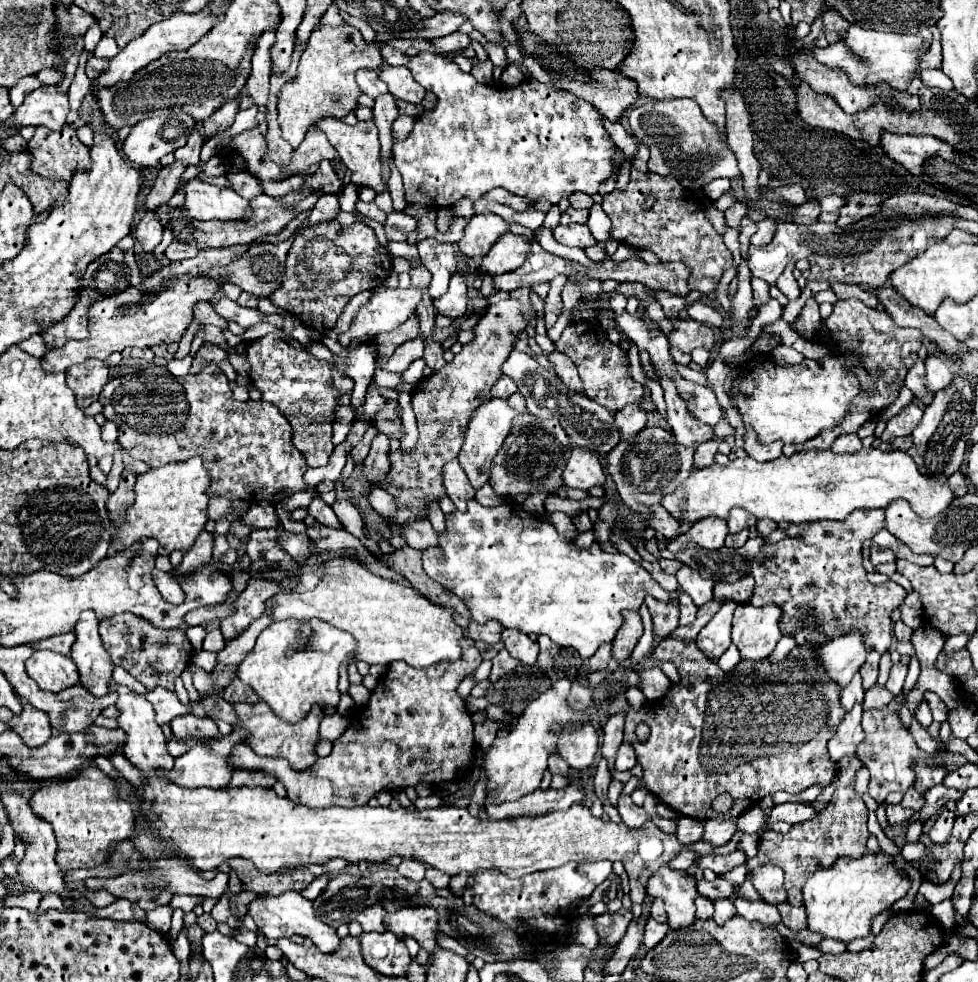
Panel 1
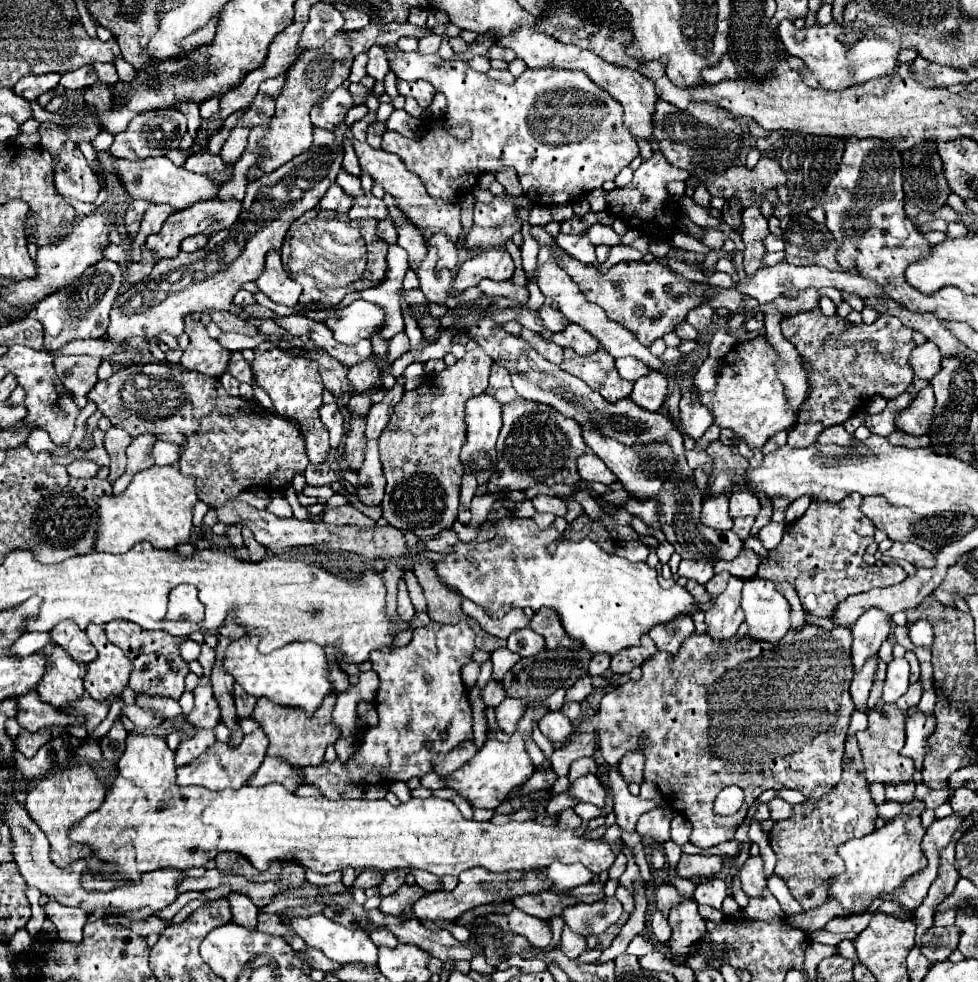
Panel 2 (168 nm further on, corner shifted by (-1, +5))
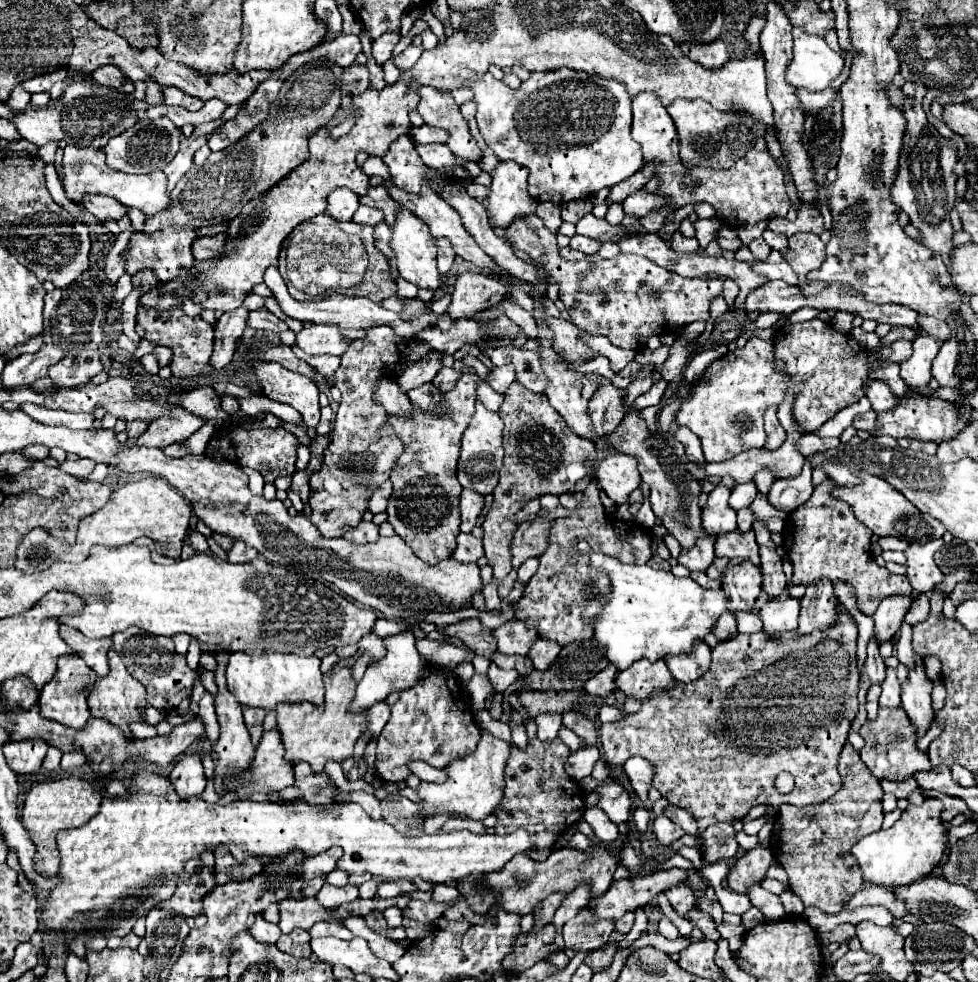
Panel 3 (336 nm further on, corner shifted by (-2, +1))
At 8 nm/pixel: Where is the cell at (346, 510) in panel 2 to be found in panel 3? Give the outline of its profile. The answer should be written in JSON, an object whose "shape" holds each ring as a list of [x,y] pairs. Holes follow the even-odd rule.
{"shape":[[[362,520],[358,528],[348,530],[344,536],[346,536],[348,540],[354,540],[356,544],[373,543],[380,538],[379,526],[376,526],[372,521]]]}

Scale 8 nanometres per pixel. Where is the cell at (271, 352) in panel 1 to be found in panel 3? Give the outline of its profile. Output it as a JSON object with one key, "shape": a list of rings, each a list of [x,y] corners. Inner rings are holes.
{"shape":[[[254,362],[254,374],[268,398],[290,404],[302,414],[302,422],[308,430],[316,428],[320,420],[320,404],[318,388],[310,378],[290,372],[276,362]]]}

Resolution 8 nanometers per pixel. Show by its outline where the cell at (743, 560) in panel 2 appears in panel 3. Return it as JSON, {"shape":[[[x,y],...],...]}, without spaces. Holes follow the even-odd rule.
{"shape":[[[730,532],[730,536],[718,536],[716,540],[716,556],[742,556],[752,560],[756,566],[760,564],[760,554],[758,554],[758,544],[754,538],[754,532]]]}

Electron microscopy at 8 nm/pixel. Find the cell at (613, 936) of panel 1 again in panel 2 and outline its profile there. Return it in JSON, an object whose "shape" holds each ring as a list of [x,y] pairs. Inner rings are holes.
{"shape":[[[623,912],[623,914],[621,914],[621,918],[619,918],[615,924],[611,924],[605,932],[587,936],[587,946],[589,946],[589,948],[595,948],[595,950],[605,950],[605,948],[609,948],[609,944],[615,940],[617,932],[621,930],[621,926],[625,924],[625,920],[627,920],[627,918],[629,918],[629,914],[627,914],[627,912]]]}

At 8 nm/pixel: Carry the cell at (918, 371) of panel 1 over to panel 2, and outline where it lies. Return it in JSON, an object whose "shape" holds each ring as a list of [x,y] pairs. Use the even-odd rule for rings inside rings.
{"shape":[[[927,386],[917,394],[913,404],[897,416],[897,420],[895,420],[897,428],[907,432],[907,434],[913,434],[913,436],[927,434],[931,420],[933,420],[933,406],[935,406],[933,388]]]}

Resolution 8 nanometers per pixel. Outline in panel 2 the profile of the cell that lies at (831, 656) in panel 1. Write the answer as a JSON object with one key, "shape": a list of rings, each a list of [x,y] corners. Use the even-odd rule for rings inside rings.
{"shape":[[[877,608],[867,610],[851,626],[851,634],[853,634],[851,660],[855,672],[859,672],[871,656],[877,656],[877,650],[883,644],[883,640],[889,636],[889,630],[891,630],[889,616]]]}

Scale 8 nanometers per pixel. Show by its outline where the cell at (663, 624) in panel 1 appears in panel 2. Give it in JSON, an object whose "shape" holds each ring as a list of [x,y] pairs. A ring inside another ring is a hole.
{"shape":[[[677,616],[677,620],[671,620],[669,624],[657,624],[657,628],[651,628],[649,636],[655,640],[659,650],[675,654],[681,642],[693,632],[693,620],[689,616]]]}

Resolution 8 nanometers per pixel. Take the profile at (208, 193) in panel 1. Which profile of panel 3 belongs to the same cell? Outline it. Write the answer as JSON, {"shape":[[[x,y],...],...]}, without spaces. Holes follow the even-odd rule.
{"shape":[[[68,144],[64,148],[64,158],[62,158],[62,184],[66,190],[66,196],[78,204],[84,200],[88,194],[102,194],[102,196],[112,196],[118,202],[122,202],[128,208],[138,208],[146,216],[156,214],[158,210],[164,210],[170,206],[170,196],[166,194],[166,174],[162,170],[134,176],[134,174],[124,174],[116,172],[112,168],[106,168],[102,150],[94,148],[80,148],[74,144]]]}

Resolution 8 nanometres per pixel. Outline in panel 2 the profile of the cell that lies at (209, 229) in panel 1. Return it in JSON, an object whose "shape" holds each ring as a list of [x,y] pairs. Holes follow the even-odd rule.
{"shape":[[[209,200],[209,202],[197,202],[193,204],[191,208],[187,210],[179,210],[179,212],[173,212],[159,234],[153,234],[149,236],[147,240],[147,246],[151,250],[155,250],[157,258],[173,258],[179,254],[179,244],[183,238],[187,236],[197,236],[197,234],[203,234],[203,236],[213,236],[213,232],[219,232],[219,230],[225,230],[225,228],[231,228],[235,222],[237,222],[237,216],[241,214],[241,200]]]}

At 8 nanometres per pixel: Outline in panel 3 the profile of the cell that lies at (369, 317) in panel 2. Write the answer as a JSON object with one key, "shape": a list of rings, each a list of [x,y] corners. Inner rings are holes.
{"shape":[[[312,324],[296,334],[296,346],[300,346],[306,354],[342,356],[348,348],[348,340],[342,338],[338,326]]]}

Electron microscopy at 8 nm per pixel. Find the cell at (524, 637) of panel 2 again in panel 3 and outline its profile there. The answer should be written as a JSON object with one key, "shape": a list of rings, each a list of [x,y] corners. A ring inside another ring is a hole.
{"shape":[[[536,640],[536,644],[530,650],[530,658],[534,662],[536,670],[546,670],[550,668],[550,664],[556,660],[558,652],[562,650],[562,646],[558,642],[550,642],[550,640]]]}

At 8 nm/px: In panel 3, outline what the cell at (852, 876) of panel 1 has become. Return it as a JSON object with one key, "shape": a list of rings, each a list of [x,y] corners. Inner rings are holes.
{"shape":[[[928,798],[920,806],[908,806],[908,810],[902,812],[900,820],[892,828],[864,836],[852,848],[852,854],[862,868],[864,880],[880,886],[902,886],[928,876],[934,866],[942,862],[948,846],[948,828],[940,818],[942,810],[944,804],[940,800]]]}

